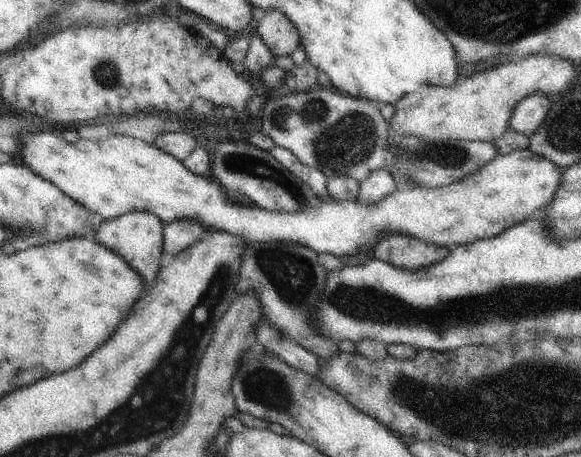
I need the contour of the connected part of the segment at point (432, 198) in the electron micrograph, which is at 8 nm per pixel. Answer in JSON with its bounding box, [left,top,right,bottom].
[18,130,564,255]

